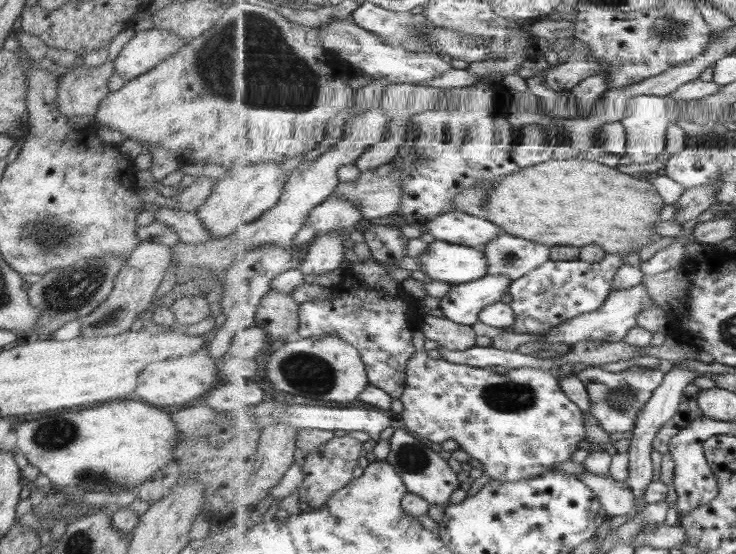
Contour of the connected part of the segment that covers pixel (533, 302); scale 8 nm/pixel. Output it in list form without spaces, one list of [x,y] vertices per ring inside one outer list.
[[[606,253],[601,262],[556,260],[545,262],[537,269],[511,283],[511,309],[515,311],[515,324],[507,331],[519,334],[543,334],[564,322],[597,311],[610,298],[619,269],[625,264],[625,253]]]

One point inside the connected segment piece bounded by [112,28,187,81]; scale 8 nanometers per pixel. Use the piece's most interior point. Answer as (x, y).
(146, 49)

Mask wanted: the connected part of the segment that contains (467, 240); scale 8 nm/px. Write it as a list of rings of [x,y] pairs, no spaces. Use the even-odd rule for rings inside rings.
[[[453,210],[421,224],[435,238],[435,241],[459,243],[477,249],[482,249],[502,232],[501,226],[486,218]]]

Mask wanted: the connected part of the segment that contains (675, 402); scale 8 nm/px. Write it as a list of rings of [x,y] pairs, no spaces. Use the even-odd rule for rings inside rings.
[[[672,367],[671,370],[666,373],[666,377],[663,379],[662,385],[655,390],[653,398],[644,406],[644,409],[639,413],[636,429],[633,430],[633,437],[630,456],[630,475],[625,480],[626,485],[631,487],[634,491],[635,499],[639,508],[645,508],[647,506],[647,500],[645,500],[645,489],[653,480],[653,460],[651,460],[651,452],[653,452],[653,441],[659,432],[659,429],[678,411],[678,406],[684,397],[684,390],[699,376],[697,370],[691,369],[691,367]]]

